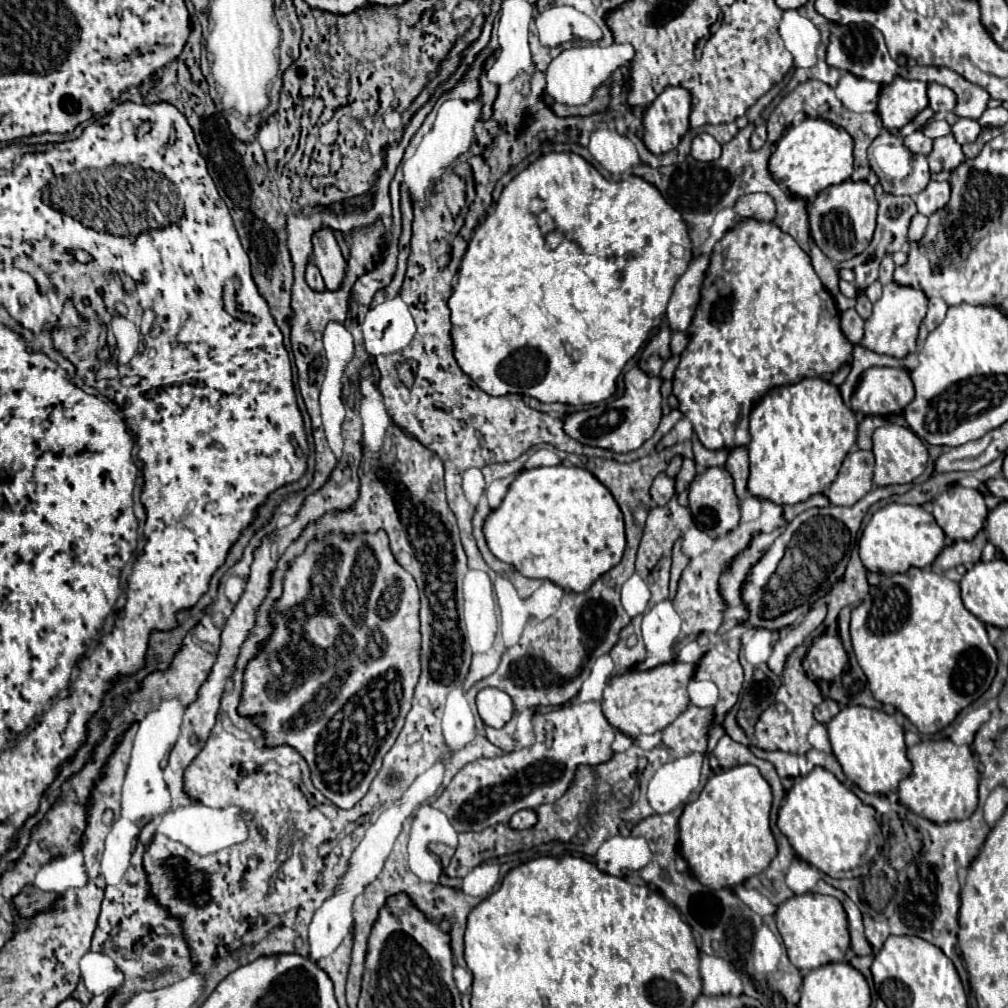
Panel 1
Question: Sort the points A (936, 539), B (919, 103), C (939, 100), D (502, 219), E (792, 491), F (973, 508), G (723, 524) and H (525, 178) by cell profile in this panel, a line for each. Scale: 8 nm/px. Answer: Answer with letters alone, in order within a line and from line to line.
A
B
C
D H
E
F
G

